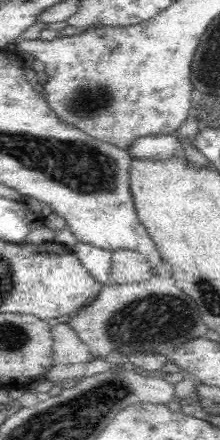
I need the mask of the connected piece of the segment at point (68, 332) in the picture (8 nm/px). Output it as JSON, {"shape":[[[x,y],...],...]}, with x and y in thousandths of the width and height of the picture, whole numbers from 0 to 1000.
{"shape":[[[259,736],[232,743],[241,766],[236,798],[227,798],[227,830],[327,830],[382,825],[423,811],[395,784],[364,775],[336,750],[309,736]]]}

